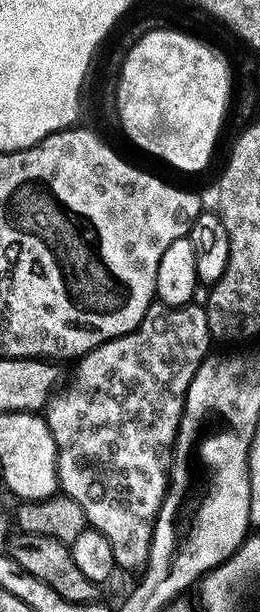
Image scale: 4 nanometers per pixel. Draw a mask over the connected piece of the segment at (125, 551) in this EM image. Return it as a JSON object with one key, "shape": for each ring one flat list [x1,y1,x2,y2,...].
{"shape":[[194,302,185,308,172,308,154,303,145,321,130,336,107,342,80,357,69,389,58,391,49,401,47,419,57,447,60,491,83,506,89,528,107,538,111,550,115,550,115,562,122,573,140,573,149,562,156,520,169,492,170,469,185,399,189,388,198,383,201,367,204,364,206,367,211,356,209,344,214,343,214,338,209,325,209,310,199,305]]}

